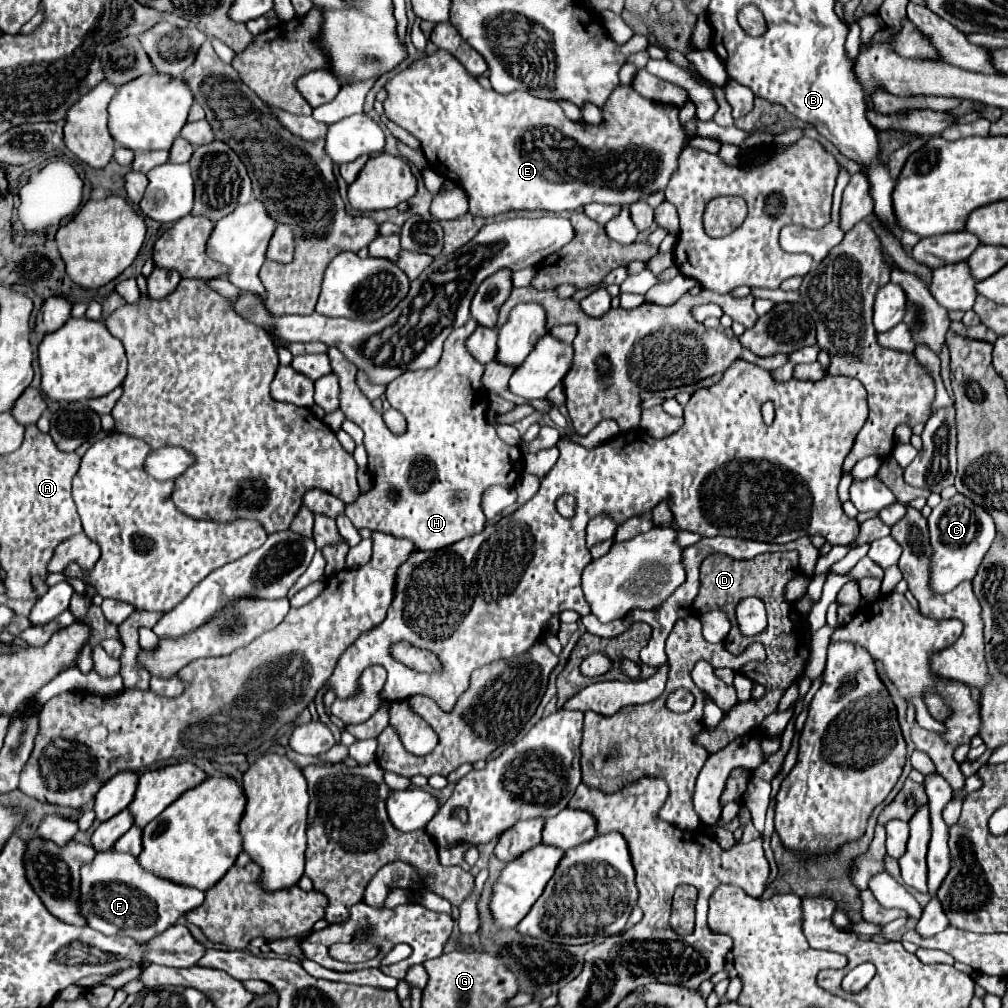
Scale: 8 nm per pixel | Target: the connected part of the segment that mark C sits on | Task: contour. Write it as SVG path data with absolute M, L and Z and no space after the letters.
M955 494L949 500L941 500L941 504L933 508L927 520L933 546L931 586L935 592L943 594L953 590L963 580L973 580L983 556L987 554L995 538L995 524L985 508L977 506L963 494Z

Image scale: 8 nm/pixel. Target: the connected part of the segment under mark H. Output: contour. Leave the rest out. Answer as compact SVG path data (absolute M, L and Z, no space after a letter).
M469 318L469 322L467 322L465 326L453 330L453 332L449 334L449 338L445 340L441 362L439 362L433 370L405 372L405 374L401 374L399 378L395 378L393 382L387 384L387 400L389 400L389 404L391 404L395 410L399 410L399 412L405 416L405 420L407 420L407 430L405 430L405 434L399 434L399 436L393 434L391 430L387 430L387 426L382 418L382 413L376 411L373 406L371 406L371 401L369 401L357 386L356 374L358 369L355 368L355 364L349 362L337 348L329 348L329 350L327 350L331 368L333 368L333 372L337 374L339 379L340 409L344 413L345 418L349 418L351 422L355 422L355 424L365 432L365 450L367 450L367 456L369 456L369 466L367 466L367 468L369 468L369 472L371 472L371 476L373 476L373 482L375 482L371 492L367 492L365 496L359 496L357 502L353 502L353 504L349 504L349 506L345 508L345 515L353 522L353 526L357 526L357 528L369 528L369 530L373 530L373 532L385 532L385 534L391 534L391 536L397 536L397 538L413 538L413 542L417 542L417 548L419 548L419 550L441 550L441 548L447 548L447 546L451 546L451 544L467 538L467 536L475 536L475 534L479 534L479 532L485 528L485 516L483 516L483 510L481 510L481 494L483 494L489 486L493 486L493 484L515 484L515 480L519 478L519 474L521 474L521 452L519 452L517 446L507 446L507 444L497 436L495 428L487 422L489 396L487 396L485 386L481 384L483 364L477 362L477 360L471 356L471 352L467 350L467 346L465 346L469 334L473 334L477 326L479 326L479 322L477 322L475 318Z

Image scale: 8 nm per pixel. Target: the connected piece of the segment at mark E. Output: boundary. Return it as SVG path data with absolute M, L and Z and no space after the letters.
M435 50L433 54L425 54L423 58L415 60L411 66L407 66L405 70L401 70L399 74L395 74L391 80L387 80L385 84L385 90L387 90L387 100L383 102L383 108L385 108L385 114L395 122L399 124L401 128L405 128L407 132L411 132L419 142L421 142L421 148L425 152L425 158L429 162L429 168L433 172L437 172L439 176L443 176L445 180L457 184L459 188L465 190L467 198L469 198L469 212L473 216L483 216L483 218L489 218L489 216L499 216L499 214L505 214L509 210L547 210L547 212L565 212L565 210L577 210L577 208L583 208L591 202L601 202L601 204L619 204L619 206L625 206L625 204L633 204L635 200L639 198L645 198L649 192L657 192L657 190L665 190L673 170L677 168L677 158L683 150L683 146L687 144L687 134L685 134L685 126L679 124L679 110L677 106L665 106L661 102L653 102L653 100L647 100L643 98L641 94L637 94L631 86L619 86L609 102L605 104L605 110L603 110L603 124L601 126L591 126L591 124L577 124L577 122L571 122L561 106L557 102L549 102L549 100L541 100L537 96L531 96L529 92L513 92L513 94L497 94L495 90L485 90L475 76L471 76L465 66L449 52L445 50Z

